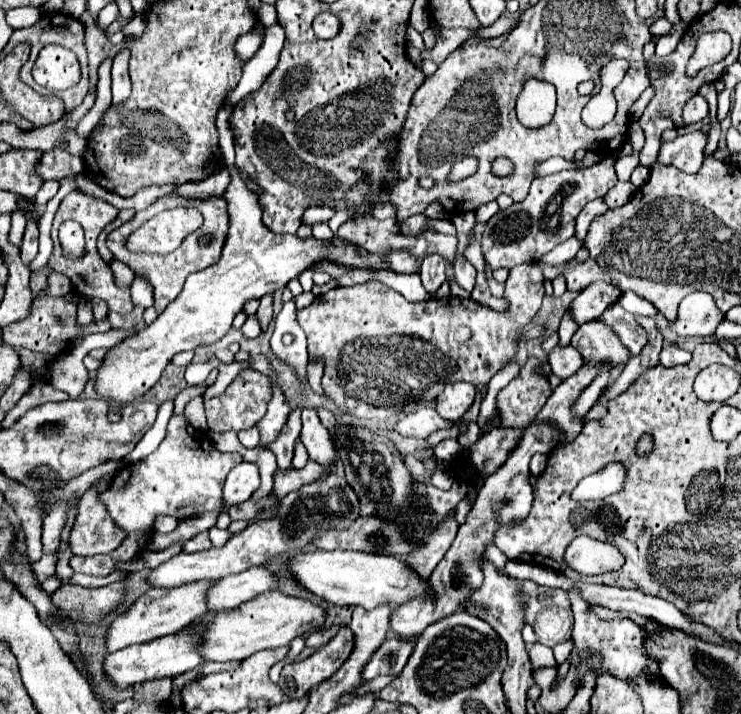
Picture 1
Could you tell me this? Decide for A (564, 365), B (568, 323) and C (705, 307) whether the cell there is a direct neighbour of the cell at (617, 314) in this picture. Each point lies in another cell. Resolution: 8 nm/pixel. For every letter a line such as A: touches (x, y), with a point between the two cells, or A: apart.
A: apart
B: apart
C: apart

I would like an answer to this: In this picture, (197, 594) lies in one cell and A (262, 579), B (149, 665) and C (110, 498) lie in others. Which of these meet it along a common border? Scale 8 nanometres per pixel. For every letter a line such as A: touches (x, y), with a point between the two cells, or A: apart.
A: touches (205, 597)
B: touches (148, 641)
C: apart

